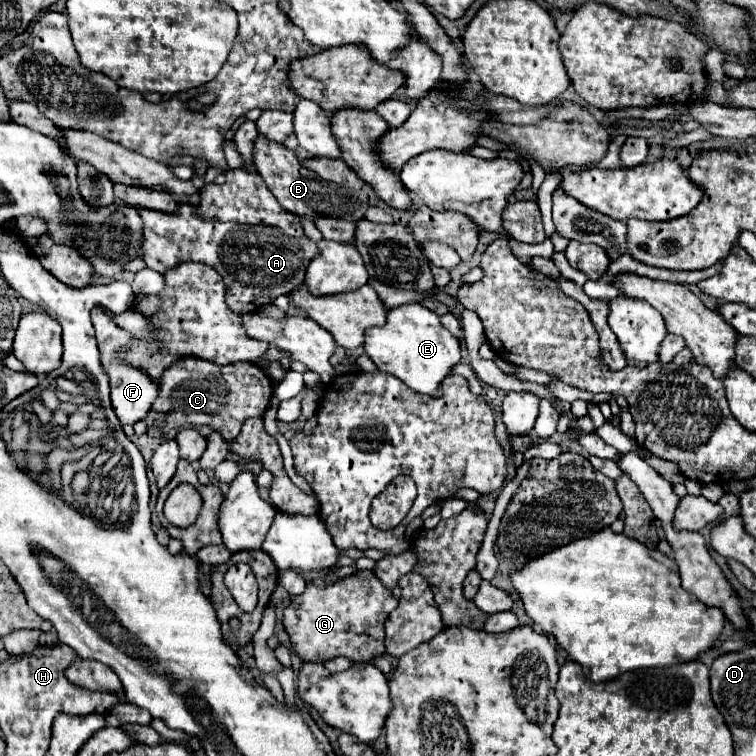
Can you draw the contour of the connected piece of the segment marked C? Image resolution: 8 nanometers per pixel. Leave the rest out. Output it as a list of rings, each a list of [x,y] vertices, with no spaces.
[[[180,357],[162,373],[160,395],[144,419],[148,425],[146,435],[150,439],[164,439],[170,429],[208,425],[226,441],[234,441],[246,419],[262,417],[270,403],[272,385],[266,371],[248,361],[214,365],[196,357]]]

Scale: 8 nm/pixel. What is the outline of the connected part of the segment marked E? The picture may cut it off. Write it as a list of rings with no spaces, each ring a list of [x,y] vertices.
[[[420,303],[400,305],[388,311],[382,327],[370,327],[364,333],[364,351],[384,373],[402,379],[412,391],[424,395],[438,395],[438,385],[446,373],[460,363],[460,341],[442,327],[440,317]]]

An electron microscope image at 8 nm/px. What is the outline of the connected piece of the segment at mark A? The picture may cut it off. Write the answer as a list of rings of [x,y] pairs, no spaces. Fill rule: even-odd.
[[[246,169],[226,171],[226,183],[222,185],[206,183],[200,191],[198,205],[184,203],[180,205],[178,213],[154,213],[150,209],[142,209],[140,215],[144,219],[142,249],[146,266],[162,275],[184,261],[200,261],[216,267],[226,285],[226,303],[230,311],[238,315],[254,313],[262,305],[272,303],[276,297],[294,291],[302,283],[308,263],[318,255],[318,247],[316,243],[310,247],[310,239],[304,235],[298,215],[286,213],[262,177],[252,175]]]

